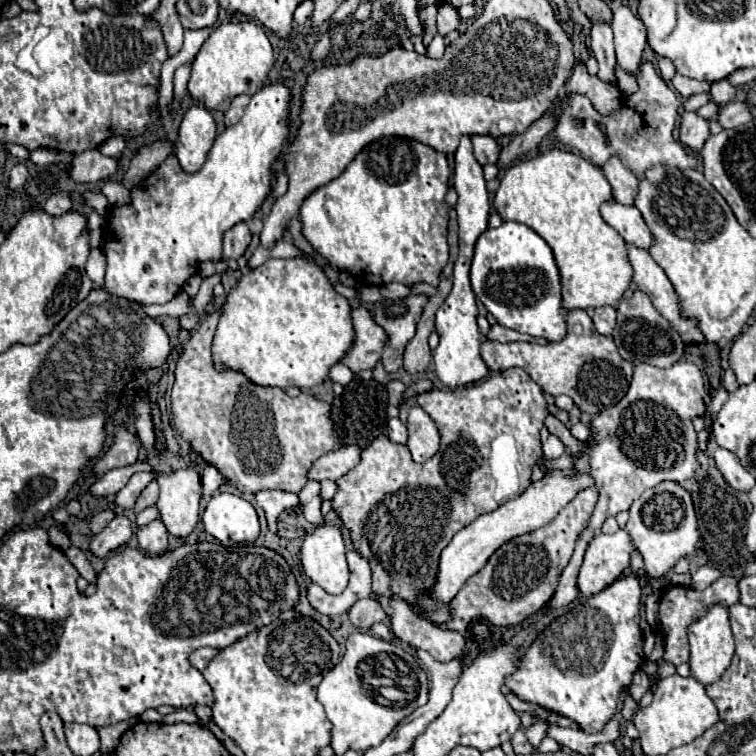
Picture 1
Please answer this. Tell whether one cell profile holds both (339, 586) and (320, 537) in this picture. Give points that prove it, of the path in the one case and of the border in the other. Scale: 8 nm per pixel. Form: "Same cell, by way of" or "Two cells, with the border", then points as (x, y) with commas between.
Same cell, by way of (330, 562)

